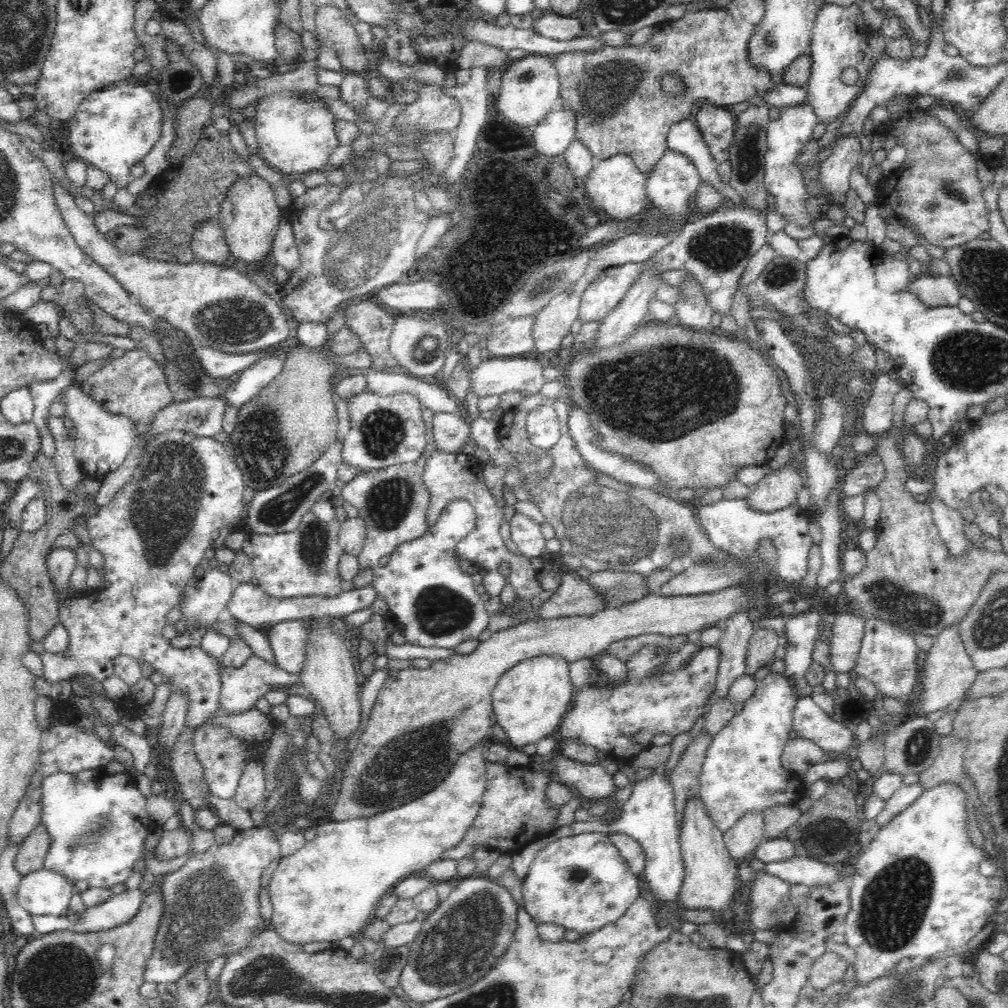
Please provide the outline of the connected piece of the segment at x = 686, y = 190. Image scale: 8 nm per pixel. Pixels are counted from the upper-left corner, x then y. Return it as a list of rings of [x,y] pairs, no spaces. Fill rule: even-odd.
[[[666,150],[646,180],[646,196],[658,209],[660,219],[662,219],[660,223],[662,223],[664,234],[660,235],[671,235],[673,230],[682,228],[686,223],[694,219],[691,204],[701,182],[700,173],[690,157],[674,150]]]

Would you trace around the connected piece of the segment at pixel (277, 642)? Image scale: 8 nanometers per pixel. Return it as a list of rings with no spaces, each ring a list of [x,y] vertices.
[[[306,618],[284,620],[269,628],[267,639],[274,653],[276,666],[290,674],[302,672],[313,627]]]

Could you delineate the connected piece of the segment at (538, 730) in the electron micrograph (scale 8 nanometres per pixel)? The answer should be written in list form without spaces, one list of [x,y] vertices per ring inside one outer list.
[[[538,655],[510,667],[498,678],[491,700],[496,723],[506,730],[510,738],[508,744],[518,748],[536,744],[541,738],[558,731],[563,715],[570,710],[570,700],[574,694],[570,673],[574,669],[562,655]]]

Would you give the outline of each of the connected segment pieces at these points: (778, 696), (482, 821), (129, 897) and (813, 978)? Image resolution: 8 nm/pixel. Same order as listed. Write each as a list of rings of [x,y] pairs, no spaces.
[[[772,671],[757,681],[754,694],[738,709],[730,722],[712,739],[706,751],[702,765],[700,798],[707,814],[723,834],[738,823],[743,815],[751,811],[762,811],[779,806],[805,806],[807,802],[804,779],[784,768],[780,756],[784,752],[790,732],[793,730],[792,712],[798,702],[798,695],[792,693],[792,687],[784,673]]]
[[[487,758],[483,763],[483,768],[487,774],[487,790],[484,792],[482,803],[480,803],[478,815],[467,830],[461,845],[445,851],[441,859],[460,861],[462,858],[470,856],[478,848],[498,850],[500,854],[514,854],[520,848],[535,841],[536,838],[542,837],[542,835],[537,835],[537,828],[547,829],[556,826],[556,820],[560,816],[560,807],[552,807],[546,801],[546,788],[552,782],[552,776],[542,771],[535,772],[529,766],[508,766],[498,762],[487,762]]]
[[[138,888],[113,893],[94,909],[86,910],[82,918],[71,915],[69,930],[74,932],[104,931],[127,924],[140,911],[145,895],[146,892],[142,892]]]
[[[834,950],[825,952],[811,966],[807,982],[814,988],[822,990],[831,983],[840,982],[846,974],[848,965]]]

